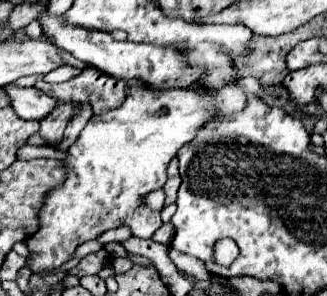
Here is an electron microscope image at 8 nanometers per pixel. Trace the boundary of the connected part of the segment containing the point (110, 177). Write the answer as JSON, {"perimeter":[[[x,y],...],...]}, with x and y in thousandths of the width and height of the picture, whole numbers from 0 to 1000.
{"perimeter":[[[734,260],[716,280],[673,294],[667,307],[593,307],[593,301],[520,301],[520,307],[465,307],[440,294],[385,294],[385,341],[318,389],[287,389],[269,422],[251,436],[232,483],[208,503],[208,598],[202,611],[147,652],[135,699],[122,706],[122,774],[80,807],[98,875],[86,902],[98,922],[128,922],[202,889],[226,841],[275,807],[294,807],[324,774],[349,774],[367,760],[391,760],[410,801],[459,807],[471,780],[495,760],[489,720],[453,699],[434,699],[434,659],[502,632],[508,618],[508,564],[520,537],[544,517],[544,503],[581,483],[624,422],[654,402],[703,395],[746,368],[758,328],[813,334],[813,287],[795,287],[783,260]]]}

